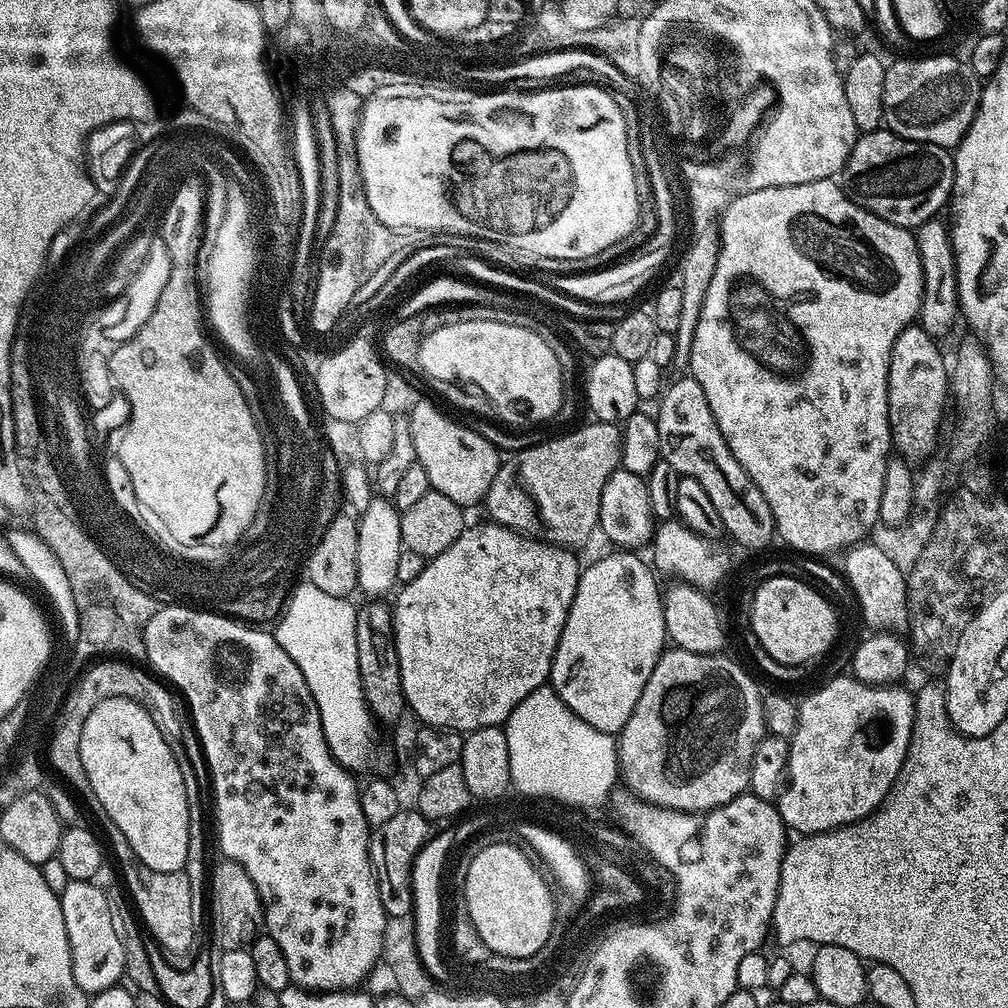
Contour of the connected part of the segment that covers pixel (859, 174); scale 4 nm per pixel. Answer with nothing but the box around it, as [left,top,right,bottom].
[842,130,956,230]

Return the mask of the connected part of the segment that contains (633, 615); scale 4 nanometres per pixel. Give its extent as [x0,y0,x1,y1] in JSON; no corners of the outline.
[550,550,662,734]

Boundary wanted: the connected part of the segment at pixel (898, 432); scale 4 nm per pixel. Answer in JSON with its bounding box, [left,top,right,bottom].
[888,324,950,468]

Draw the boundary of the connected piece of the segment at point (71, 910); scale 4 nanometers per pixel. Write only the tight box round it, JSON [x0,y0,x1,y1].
[59,880,125,994]

